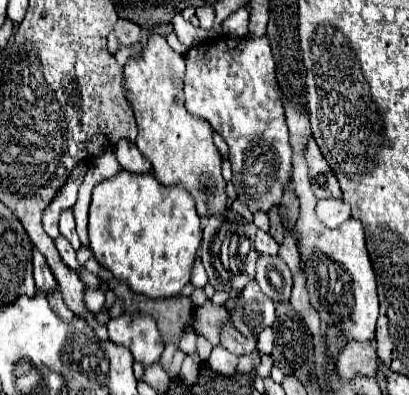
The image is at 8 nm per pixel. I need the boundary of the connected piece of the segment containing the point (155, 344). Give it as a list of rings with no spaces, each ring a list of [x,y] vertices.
[[[121,314],[107,324],[109,340],[131,350],[133,358],[143,366],[157,364],[165,344],[157,330],[157,324],[147,314]]]

